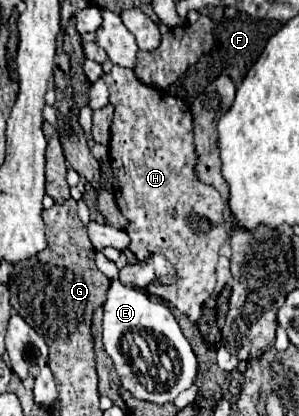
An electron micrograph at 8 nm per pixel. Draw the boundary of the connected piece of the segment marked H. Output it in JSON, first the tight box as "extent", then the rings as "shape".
{"extent":[103,66,229,322],"shape":[[[113,66],[111,72],[103,74],[103,80],[109,88],[109,102],[115,106],[109,160],[113,170],[113,192],[117,198],[117,206],[121,214],[129,220],[129,228],[125,230],[131,238],[129,250],[137,256],[139,262],[145,262],[153,252],[159,252],[175,266],[175,284],[151,283],[146,290],[167,302],[169,306],[181,310],[191,322],[197,322],[201,306],[215,288],[215,268],[219,262],[219,250],[227,244],[229,232],[225,222],[223,198],[213,186],[203,184],[195,174],[197,154],[193,142],[191,110],[183,100],[139,82],[131,68]]]}

